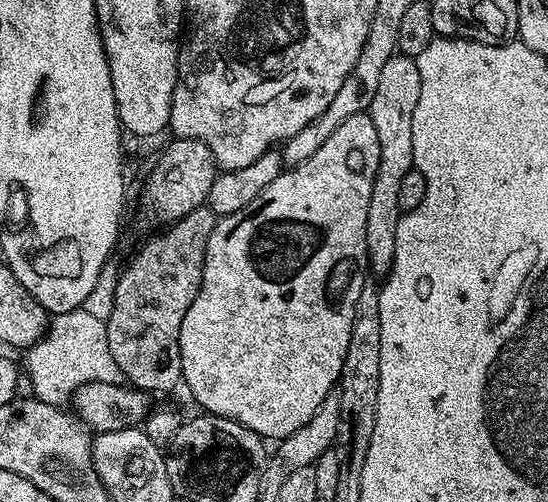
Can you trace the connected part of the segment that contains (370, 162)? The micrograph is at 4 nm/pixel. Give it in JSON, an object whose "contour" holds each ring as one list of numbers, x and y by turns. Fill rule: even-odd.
{"contour":[[363,113,356,117,348,117,348,121,342,122,336,129,336,133,332,133,332,137,328,137,328,141,324,141,324,145,320,145,320,149,316,149,316,153,312,153,312,157,308,157,308,161,283,170,282,174,276,177,276,181,272,181,272,185,268,185,268,189,264,189,260,193,260,197,256,197,256,201,251,201,250,204,244,205,244,209,240,209,237,213,221,216,221,218,215,222,212,233,208,237,208,245,206,246,204,273,200,281,200,293,196,293,196,301,192,301,192,305,188,305,188,313,184,313,184,321,180,325,182,383,184,387,190,390,191,397,202,406,199,408,201,408,203,412,236,421,240,425,252,429,252,433,262,436,263,440,271,441,270,439,274,439,273,441,281,441,288,438,292,433,296,433,296,429,308,425,308,421,312,421,316,409,320,409,320,401,324,401,324,397,328,397,335,388,337,388,338,379,342,376,344,353,348,353,348,341,352,337,352,317,356,313,356,301,360,298,360,289,368,282,366,226,368,225,368,197,372,197,372,181,376,177,376,165,380,165,380,141,376,137,376,125,372,125,372,117,369,113]]}

